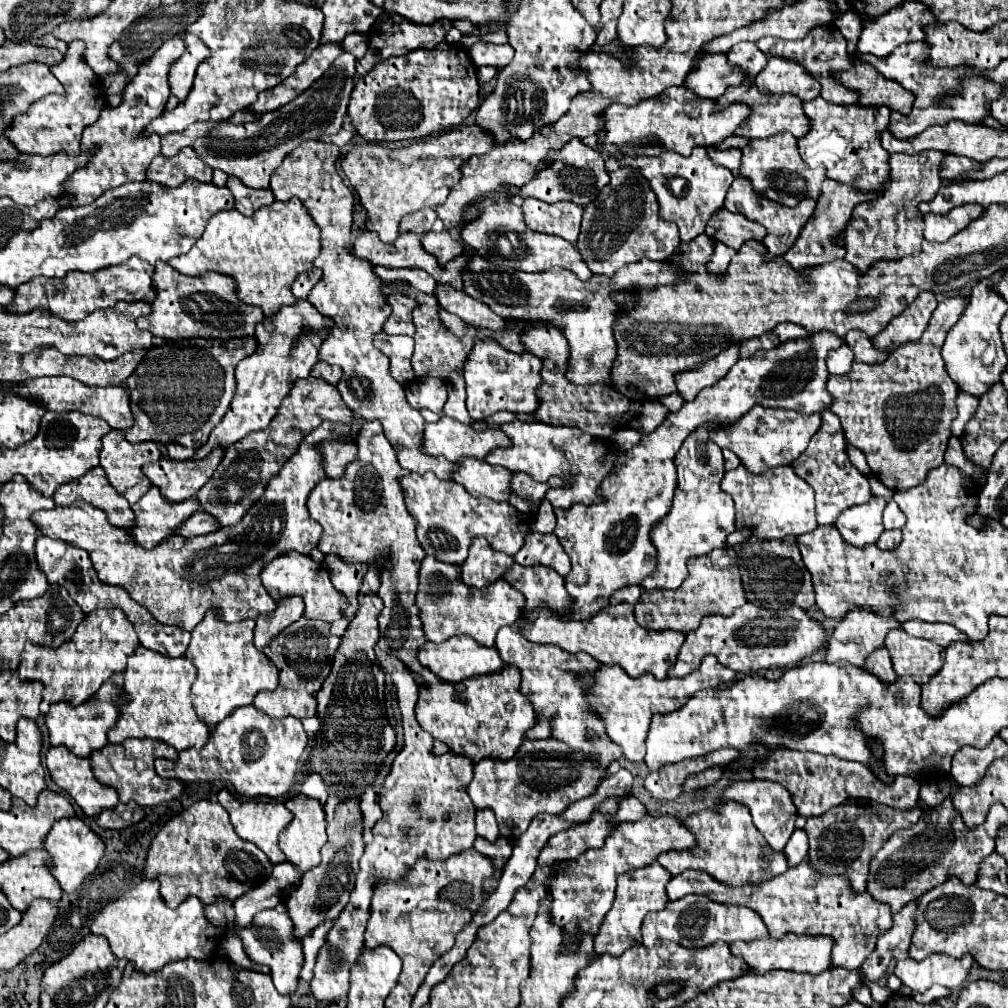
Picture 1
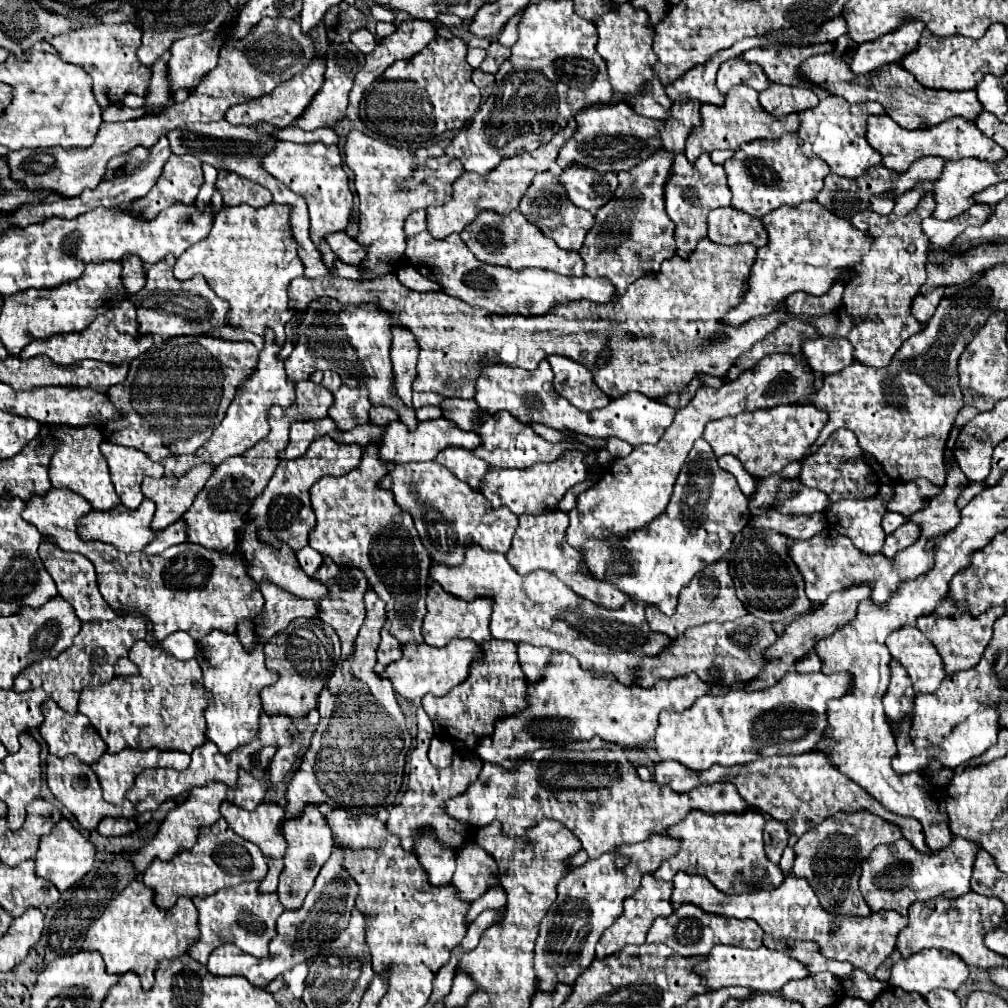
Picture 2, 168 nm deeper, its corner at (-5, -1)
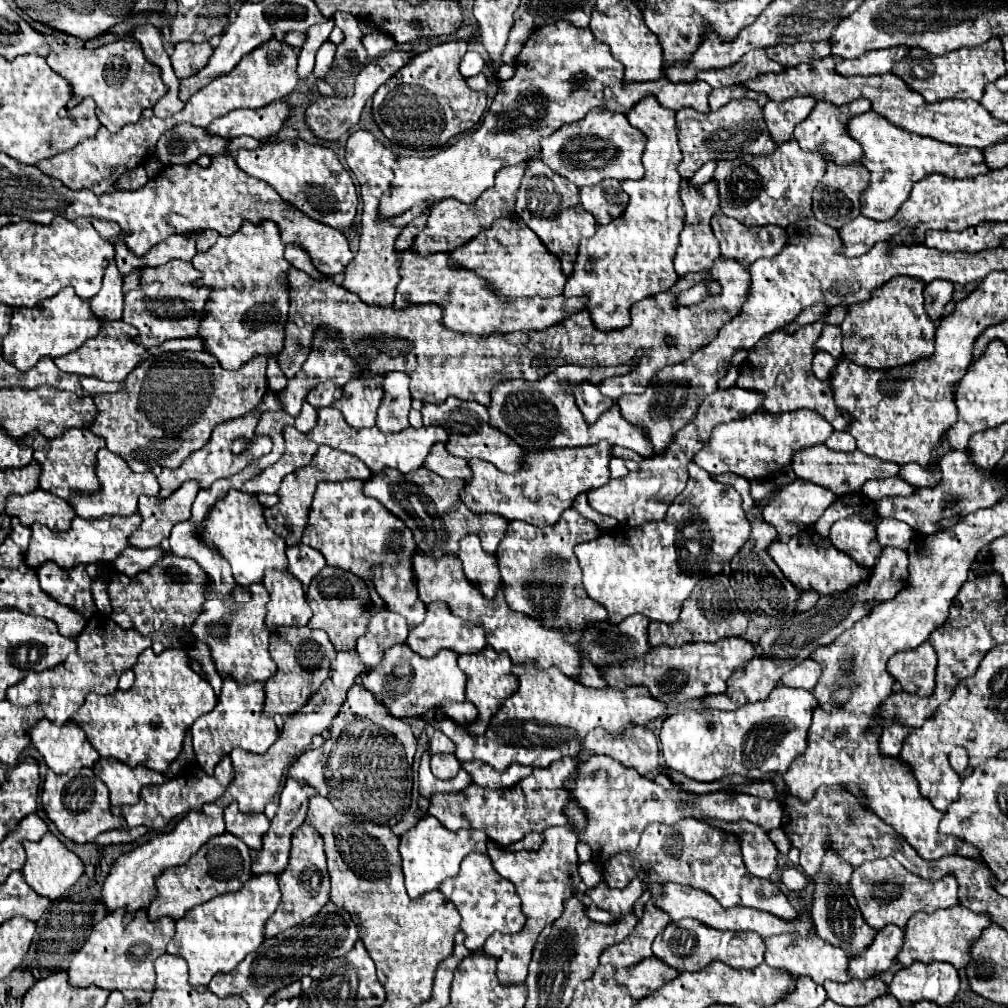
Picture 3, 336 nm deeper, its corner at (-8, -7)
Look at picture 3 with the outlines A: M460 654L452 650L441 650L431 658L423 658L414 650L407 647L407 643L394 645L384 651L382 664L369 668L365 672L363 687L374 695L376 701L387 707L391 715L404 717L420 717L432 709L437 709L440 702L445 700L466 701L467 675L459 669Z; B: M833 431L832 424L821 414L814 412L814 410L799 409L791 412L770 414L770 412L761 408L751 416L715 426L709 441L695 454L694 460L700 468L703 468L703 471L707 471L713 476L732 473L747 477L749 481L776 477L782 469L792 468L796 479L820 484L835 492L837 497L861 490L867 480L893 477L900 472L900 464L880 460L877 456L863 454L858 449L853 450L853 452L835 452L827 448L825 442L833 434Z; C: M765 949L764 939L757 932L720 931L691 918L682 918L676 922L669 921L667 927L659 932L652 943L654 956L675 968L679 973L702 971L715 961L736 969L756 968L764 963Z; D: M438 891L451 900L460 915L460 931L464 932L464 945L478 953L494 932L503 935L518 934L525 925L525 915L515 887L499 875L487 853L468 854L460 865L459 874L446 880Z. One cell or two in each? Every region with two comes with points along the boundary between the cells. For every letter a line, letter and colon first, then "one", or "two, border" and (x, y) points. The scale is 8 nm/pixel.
A: one
B: two, border (824, 443), (812, 444), (809, 447), (801, 448), (791, 458), (791, 467)
C: one
D: one

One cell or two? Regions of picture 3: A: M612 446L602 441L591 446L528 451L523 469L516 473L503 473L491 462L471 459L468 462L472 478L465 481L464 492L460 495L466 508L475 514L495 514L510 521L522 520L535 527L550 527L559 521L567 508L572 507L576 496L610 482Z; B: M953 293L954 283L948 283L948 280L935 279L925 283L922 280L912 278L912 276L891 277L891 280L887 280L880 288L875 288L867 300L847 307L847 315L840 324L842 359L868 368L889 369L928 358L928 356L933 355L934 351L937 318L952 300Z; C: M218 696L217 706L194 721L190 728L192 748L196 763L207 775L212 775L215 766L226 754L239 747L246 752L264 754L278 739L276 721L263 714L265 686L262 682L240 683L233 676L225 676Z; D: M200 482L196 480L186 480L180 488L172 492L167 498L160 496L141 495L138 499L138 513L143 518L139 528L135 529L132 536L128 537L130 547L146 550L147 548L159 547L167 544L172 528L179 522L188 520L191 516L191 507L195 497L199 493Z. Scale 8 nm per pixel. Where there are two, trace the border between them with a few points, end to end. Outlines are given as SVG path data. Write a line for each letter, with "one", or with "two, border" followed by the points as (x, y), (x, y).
A: one
B: two, border (926, 283), (923, 289), (923, 306), (924, 310), (936, 324)
C: one
D: one

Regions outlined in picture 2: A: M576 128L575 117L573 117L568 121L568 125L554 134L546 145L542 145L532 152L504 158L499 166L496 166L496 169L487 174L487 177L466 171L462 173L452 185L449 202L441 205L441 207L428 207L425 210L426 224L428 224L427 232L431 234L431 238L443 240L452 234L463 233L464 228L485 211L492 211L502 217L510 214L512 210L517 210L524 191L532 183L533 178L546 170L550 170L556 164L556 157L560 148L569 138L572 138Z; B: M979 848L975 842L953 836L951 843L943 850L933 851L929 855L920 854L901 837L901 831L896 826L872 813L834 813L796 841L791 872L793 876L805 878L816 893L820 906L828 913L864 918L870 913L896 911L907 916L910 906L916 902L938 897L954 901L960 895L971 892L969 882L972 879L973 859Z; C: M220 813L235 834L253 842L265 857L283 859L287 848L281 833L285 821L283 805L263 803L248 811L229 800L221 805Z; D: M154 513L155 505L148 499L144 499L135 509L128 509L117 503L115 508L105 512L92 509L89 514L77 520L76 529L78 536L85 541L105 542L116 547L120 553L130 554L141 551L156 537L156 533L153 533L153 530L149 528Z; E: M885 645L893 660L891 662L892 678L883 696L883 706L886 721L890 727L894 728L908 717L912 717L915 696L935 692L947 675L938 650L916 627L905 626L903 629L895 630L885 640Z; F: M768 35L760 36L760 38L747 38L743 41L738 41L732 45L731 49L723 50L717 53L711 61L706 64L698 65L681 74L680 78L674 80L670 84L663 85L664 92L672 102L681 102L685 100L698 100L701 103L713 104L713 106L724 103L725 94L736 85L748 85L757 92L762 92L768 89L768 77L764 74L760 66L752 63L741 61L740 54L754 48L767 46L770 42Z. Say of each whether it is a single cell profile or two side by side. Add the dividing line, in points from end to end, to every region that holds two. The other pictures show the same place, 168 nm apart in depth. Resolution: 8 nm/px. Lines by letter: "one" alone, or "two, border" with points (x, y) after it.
A: one
B: two, border (901, 838), (891, 843), (879, 844), (861, 862), (858, 889), (871, 912)
C: one
D: one
E: two, border (893, 659), (905, 669), (913, 689), (917, 693)
F: two, border (738, 57), (735, 56), (726, 60), (716, 72), (715, 86), (724, 95)

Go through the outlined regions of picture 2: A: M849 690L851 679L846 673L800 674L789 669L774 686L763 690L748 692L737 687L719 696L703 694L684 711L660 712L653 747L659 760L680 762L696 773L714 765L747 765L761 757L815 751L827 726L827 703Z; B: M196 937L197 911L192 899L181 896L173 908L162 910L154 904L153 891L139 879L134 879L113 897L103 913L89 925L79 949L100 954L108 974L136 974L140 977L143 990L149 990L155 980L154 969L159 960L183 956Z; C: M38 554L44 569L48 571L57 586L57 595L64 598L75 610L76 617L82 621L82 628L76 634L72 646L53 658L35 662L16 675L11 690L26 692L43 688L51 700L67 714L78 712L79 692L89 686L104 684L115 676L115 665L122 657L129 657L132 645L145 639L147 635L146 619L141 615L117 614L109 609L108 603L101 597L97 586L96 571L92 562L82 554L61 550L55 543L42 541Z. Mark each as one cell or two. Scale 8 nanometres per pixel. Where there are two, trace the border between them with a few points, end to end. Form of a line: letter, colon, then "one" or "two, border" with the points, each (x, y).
A: one
B: one
C: two, border (118, 615), (108, 620), (92, 620), (83, 623)

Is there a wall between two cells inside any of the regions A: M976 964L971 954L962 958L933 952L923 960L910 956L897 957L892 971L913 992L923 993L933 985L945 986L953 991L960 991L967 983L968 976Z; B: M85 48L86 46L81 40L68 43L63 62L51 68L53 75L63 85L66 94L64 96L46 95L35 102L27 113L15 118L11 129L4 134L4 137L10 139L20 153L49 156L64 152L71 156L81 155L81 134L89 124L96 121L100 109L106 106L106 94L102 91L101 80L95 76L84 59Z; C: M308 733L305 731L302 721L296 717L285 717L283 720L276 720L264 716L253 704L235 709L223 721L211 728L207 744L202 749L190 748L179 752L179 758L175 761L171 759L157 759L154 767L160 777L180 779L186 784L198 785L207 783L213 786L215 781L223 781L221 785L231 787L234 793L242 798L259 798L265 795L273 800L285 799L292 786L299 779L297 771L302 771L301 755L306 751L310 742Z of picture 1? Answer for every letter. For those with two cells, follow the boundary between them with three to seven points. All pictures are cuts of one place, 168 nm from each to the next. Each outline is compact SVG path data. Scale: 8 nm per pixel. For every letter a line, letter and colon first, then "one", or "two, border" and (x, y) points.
A: one
B: one
C: one

